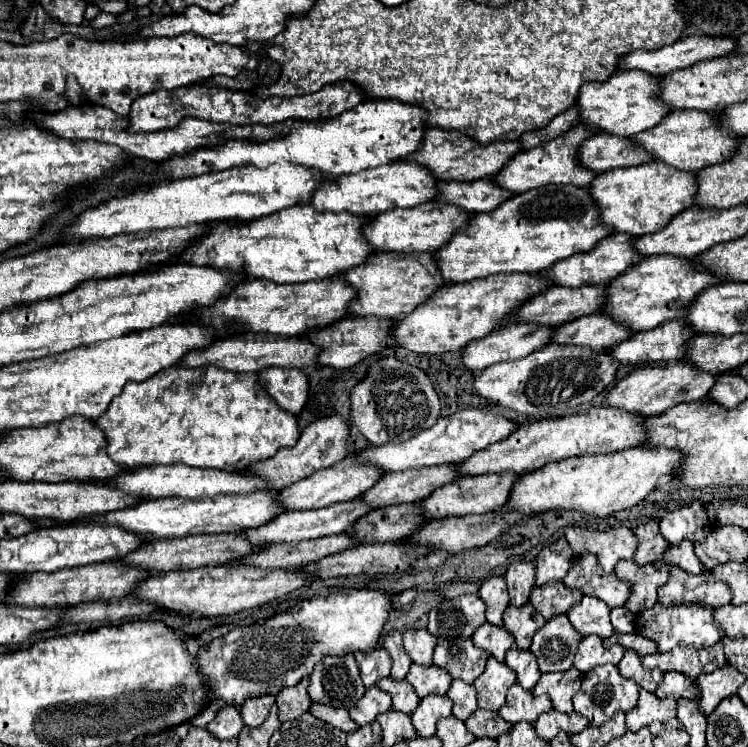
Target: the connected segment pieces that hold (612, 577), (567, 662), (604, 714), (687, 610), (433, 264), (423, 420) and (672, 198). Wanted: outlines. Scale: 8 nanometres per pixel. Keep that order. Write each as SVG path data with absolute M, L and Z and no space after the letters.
M583 554L579 562L571 568L571 572L563 578L565 586L571 588L581 588L583 594L595 596L603 600L609 608L625 606L629 594L631 594L631 584L627 580L617 580L617 574L605 574L599 560L593 554Z
M565 614L553 616L537 630L531 652L537 656L541 672L563 672L573 666L577 644L583 636L573 628Z
M603 664L603 666L597 666L597 668L593 668L591 672L587 672L583 676L581 690L577 692L577 696L573 696L573 706L575 706L575 712L579 712L581 716L587 716L589 724L603 724L617 710L629 712L631 708L635 708L637 696L639 696L639 686L637 686L635 680L623 678L619 674L617 666Z
M657 602L653 608L637 614L637 632L653 640L659 646L659 652L669 652L675 646L707 648L717 644L725 636L725 630L713 618L713 610L707 608L705 604L693 604L693 602L671 606L663 606L661 602Z
M377 252L375 256L371 256L367 262L363 262L361 266L347 270L345 274L341 274L341 278L345 278L353 288L359 290L357 300L351 302L351 314L353 316L379 316L379 318L403 318L409 312L413 312L419 304L427 302L441 286L447 284L447 280L443 280L439 266L437 266L437 258L433 254L401 254L401 252Z
M393 356L377 360L371 366L369 376L359 382L351 394L351 422L373 446L413 438L417 432L431 428L437 422L439 412L439 396L425 372Z
M649 162L599 174L591 184L591 194L601 210L601 222L609 224L615 232L645 236L665 228L673 216L695 204L697 176L661 162Z

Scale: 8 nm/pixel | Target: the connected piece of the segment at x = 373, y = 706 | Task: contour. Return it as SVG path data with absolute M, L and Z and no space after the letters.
M377 686L369 688L365 692L365 696L349 710L351 718L359 724L359 726L365 726L365 724L371 724L375 720L377 714L385 712L391 708L391 696L383 690L379 690Z

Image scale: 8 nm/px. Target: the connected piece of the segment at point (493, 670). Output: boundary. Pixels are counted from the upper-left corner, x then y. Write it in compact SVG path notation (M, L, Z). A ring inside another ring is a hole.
M493 656L487 660L485 672L475 680L479 708L499 710L505 704L507 688L513 686L517 674L503 662L497 662Z

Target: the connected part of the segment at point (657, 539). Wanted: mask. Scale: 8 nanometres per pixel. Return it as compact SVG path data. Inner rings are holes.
M649 520L649 522L641 524L635 530L635 536L639 538L639 548L633 558L637 564L649 564L649 562L659 560L669 546L669 542L663 540L663 536L659 532L659 520Z

